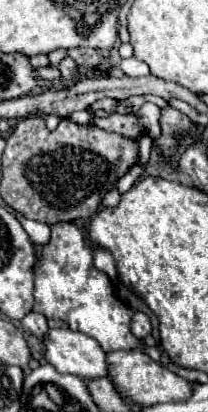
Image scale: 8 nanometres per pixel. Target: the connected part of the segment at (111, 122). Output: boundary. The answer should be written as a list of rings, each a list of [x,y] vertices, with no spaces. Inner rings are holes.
[[[131,113],[129,115],[109,115],[109,117],[103,117],[101,129],[119,133],[119,135],[129,137],[129,139],[137,139],[139,137],[139,121]]]

